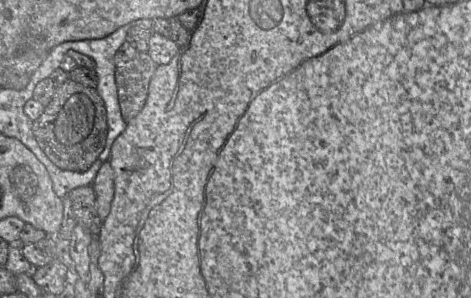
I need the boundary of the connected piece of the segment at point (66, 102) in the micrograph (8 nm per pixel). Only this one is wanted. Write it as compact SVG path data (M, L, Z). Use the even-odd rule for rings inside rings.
M69 79L56 87L42 115L33 121L32 132L39 147L59 169L86 172L106 146L108 119L104 101L96 88Z

